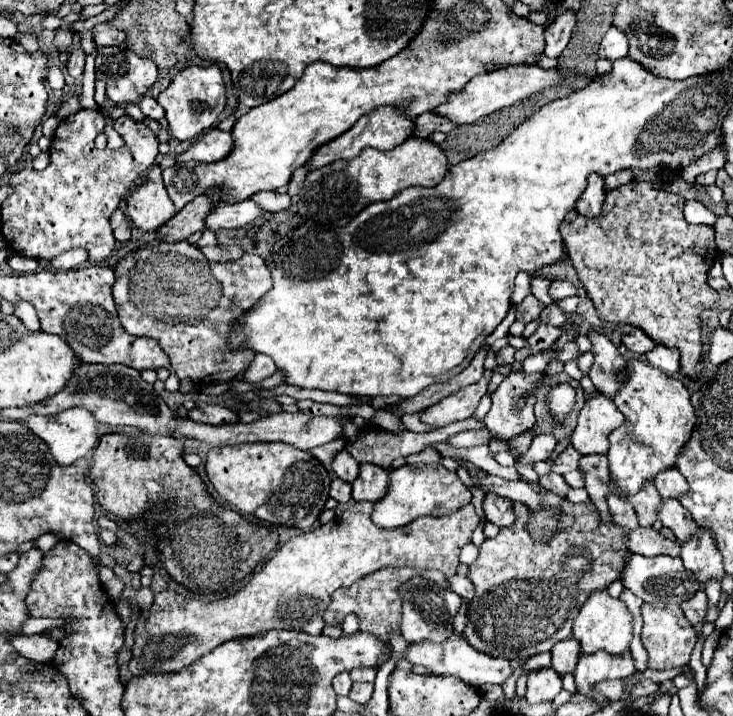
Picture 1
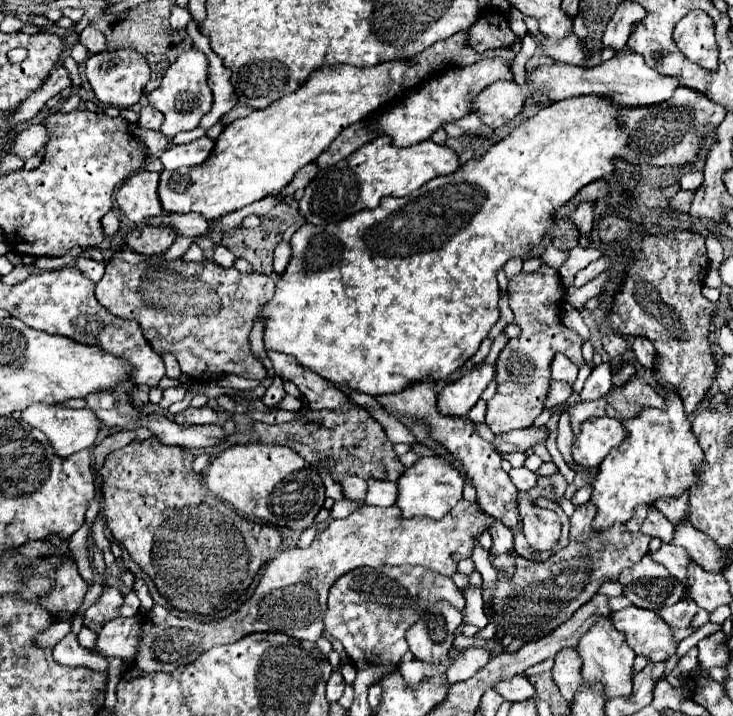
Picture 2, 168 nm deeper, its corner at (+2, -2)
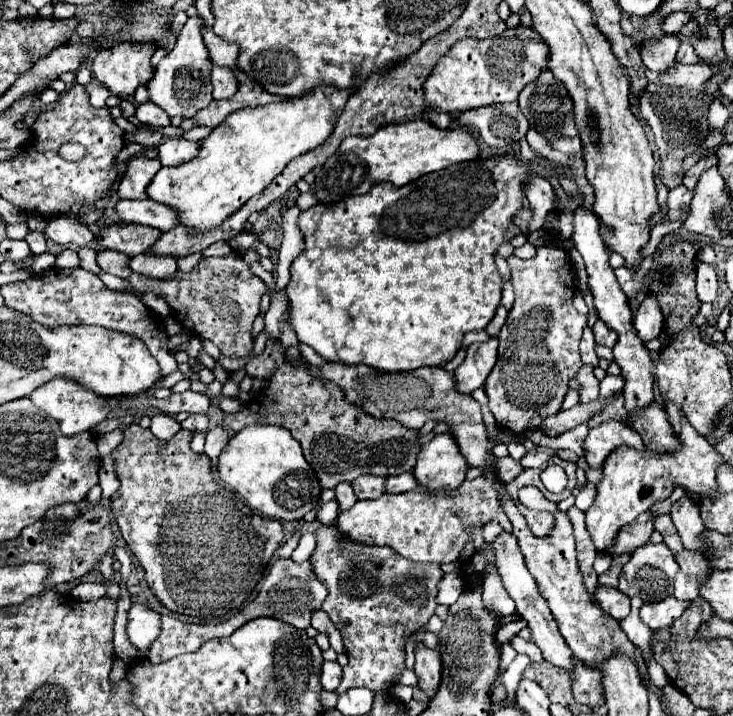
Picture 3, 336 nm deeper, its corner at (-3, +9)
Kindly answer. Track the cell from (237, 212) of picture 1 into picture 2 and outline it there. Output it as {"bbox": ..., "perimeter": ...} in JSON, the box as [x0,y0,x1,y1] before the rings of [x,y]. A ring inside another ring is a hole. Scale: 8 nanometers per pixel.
{"bbox":[150,213,210,237],"perimeter":[[[168,213],[168,215],[160,215],[160,219],[152,219],[150,225],[172,225],[178,231],[178,235],[186,235],[186,237],[206,235],[210,229],[210,221],[204,219],[200,213],[186,213],[186,215]]]}

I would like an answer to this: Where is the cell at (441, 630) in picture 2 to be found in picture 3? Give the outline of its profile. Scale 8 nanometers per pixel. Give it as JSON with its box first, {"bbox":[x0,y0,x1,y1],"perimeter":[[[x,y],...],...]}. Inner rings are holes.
{"bbox":[415,646,441,700],"perimeter":[[[417,646],[415,674],[419,676],[417,686],[431,700],[441,680],[441,656],[437,656],[437,650],[427,650],[425,646]]]}

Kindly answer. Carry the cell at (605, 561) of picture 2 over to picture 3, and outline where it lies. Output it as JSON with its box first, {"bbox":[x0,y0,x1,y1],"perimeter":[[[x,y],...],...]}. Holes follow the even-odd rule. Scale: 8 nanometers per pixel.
{"bbox":[605,510,655,558],"perimeter":[[[651,510],[643,512],[633,524],[625,526],[619,534],[617,534],[617,540],[611,548],[611,552],[605,552],[609,558],[615,558],[617,554],[623,554],[623,552],[633,552],[635,548],[643,546],[649,542],[649,536],[653,532],[653,522],[655,522],[655,514]]]}

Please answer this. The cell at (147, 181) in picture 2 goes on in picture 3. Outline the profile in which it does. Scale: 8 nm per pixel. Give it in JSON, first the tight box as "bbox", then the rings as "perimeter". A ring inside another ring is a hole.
{"bbox":[117,154,161,200],"perimeter":[[[145,154],[131,158],[127,162],[125,174],[121,176],[117,196],[119,198],[139,198],[139,200],[147,198],[145,188],[149,186],[149,182],[153,180],[153,176],[157,174],[159,168],[161,168],[161,164],[157,160],[147,158]]]}

